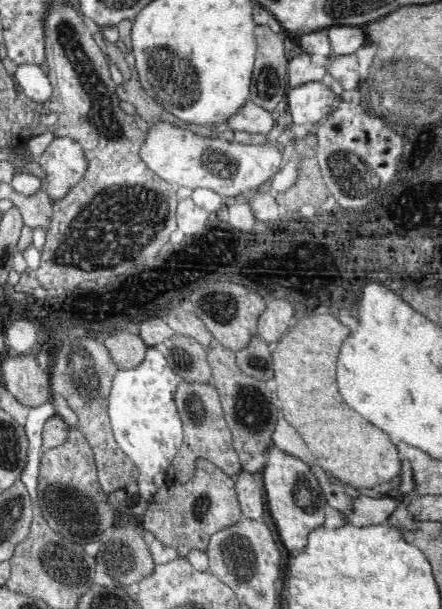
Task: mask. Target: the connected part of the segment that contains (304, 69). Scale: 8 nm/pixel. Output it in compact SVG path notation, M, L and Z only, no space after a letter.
M305 52L290 59L287 65L288 85L291 88L299 87L304 83L329 81L325 65L322 62L314 62L314 59Z

